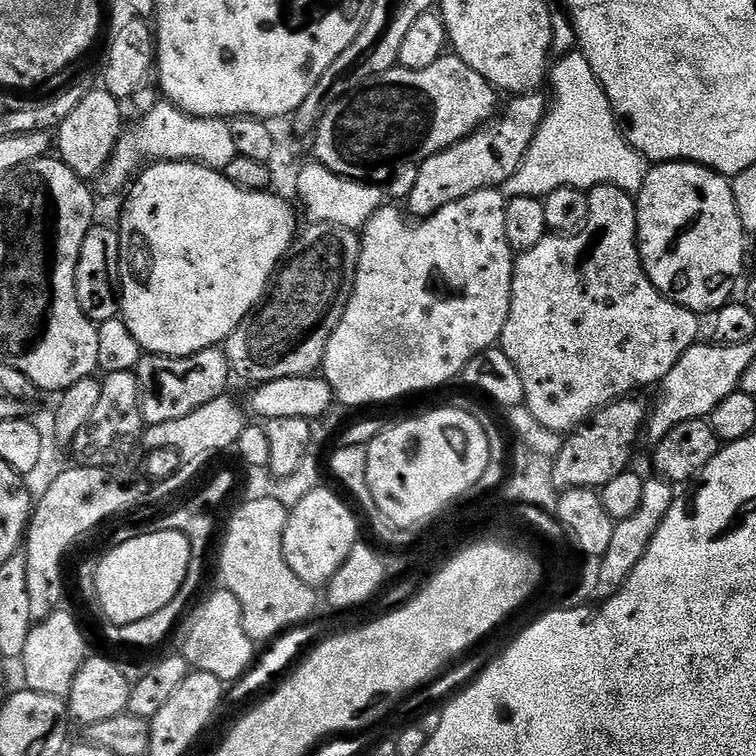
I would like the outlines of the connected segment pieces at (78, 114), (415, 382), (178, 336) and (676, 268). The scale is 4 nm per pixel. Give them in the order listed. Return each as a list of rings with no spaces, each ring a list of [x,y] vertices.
[[[96,86],[93,92],[92,89],[85,91],[82,102],[78,102],[78,106],[74,106],[74,110],[70,110],[59,128],[55,129],[54,148],[60,151],[57,152],[59,159],[82,179],[91,181],[99,177],[110,162],[126,128],[124,112],[120,108],[123,108],[121,100],[114,98],[114,94],[107,92],[103,86]]]
[[[478,190],[415,222],[400,212],[385,206],[365,222],[359,233],[360,257],[352,297],[326,346],[323,379],[331,386],[333,397],[348,408],[384,404],[411,392],[440,388],[455,376],[457,379],[479,352],[499,341],[510,314],[514,253],[506,242],[503,191]]]
[[[166,160],[163,162],[152,162],[147,165],[135,177],[134,183],[127,189],[126,197],[128,201],[124,204],[124,213],[120,216],[120,224],[118,223],[118,231],[120,234],[120,311],[122,313],[122,319],[126,322],[126,326],[130,326],[130,334],[134,334],[134,338],[138,338],[141,349],[145,353],[154,356],[189,356],[195,352],[201,352],[207,348],[215,348],[223,345],[227,341],[228,335],[230,335],[235,328],[237,328],[244,319],[249,316],[256,308],[256,304],[264,296],[264,291],[268,288],[268,284],[272,281],[272,276],[276,273],[277,268],[280,266],[281,260],[284,255],[290,250],[292,241],[296,239],[298,235],[298,227],[296,228],[296,216],[292,213],[292,208],[283,200],[280,196],[275,196],[275,191],[269,190],[267,192],[251,192],[250,190],[242,190],[242,186],[234,186],[234,182],[230,182],[230,178],[224,176],[223,171],[207,168],[205,164],[189,164],[186,160]]]
[[[682,160],[660,162],[649,167],[648,177],[635,197],[635,202],[636,242],[640,246],[640,261],[652,285],[668,300],[697,314],[715,313],[716,309],[729,303],[733,299],[732,291],[735,290],[736,283],[738,288],[745,275],[746,239],[729,177],[719,176],[711,168],[703,168],[701,164],[690,164]]]

